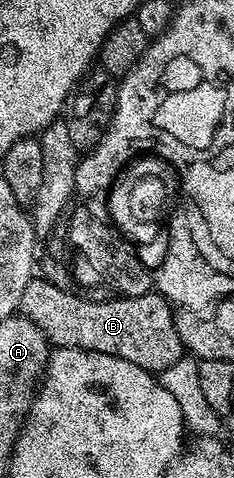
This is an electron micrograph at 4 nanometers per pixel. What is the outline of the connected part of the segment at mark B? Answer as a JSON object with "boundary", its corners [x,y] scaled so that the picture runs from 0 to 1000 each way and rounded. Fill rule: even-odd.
{"boundary":[[[141,582],[85,626],[81,651],[107,665],[154,676],[209,722],[470,741],[487,749],[538,749],[654,782],[701,778],[795,743],[786,718],[752,688],[739,638],[662,609],[641,607],[620,619],[538,619],[491,623],[496,628],[355,628],[350,621],[321,619],[316,613],[286,611],[252,598],[252,592],[201,582]]]}

